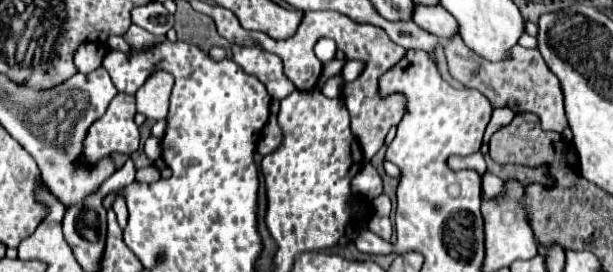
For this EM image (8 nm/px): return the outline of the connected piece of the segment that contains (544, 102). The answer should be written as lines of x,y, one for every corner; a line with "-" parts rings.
455,37
445,45
445,57
449,63
449,73
465,87
473,87
481,91
493,107
509,107
513,111
535,111
541,119
541,127
545,131
561,133
567,127
567,117
563,109
563,89
559,79
549,71
541,53
537,49
525,49
517,45
513,57
503,63
481,61
463,41

